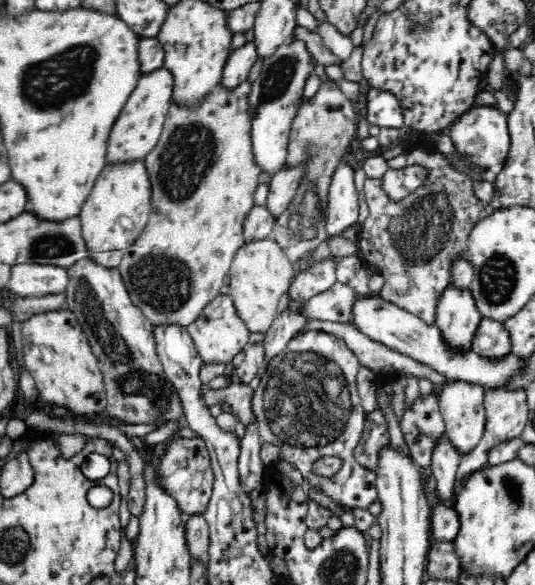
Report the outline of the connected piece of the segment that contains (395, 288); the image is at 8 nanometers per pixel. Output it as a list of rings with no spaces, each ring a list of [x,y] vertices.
[[[418,149],[408,152],[405,157],[399,154],[387,160],[387,165],[392,170],[421,166],[425,170],[425,179],[419,188],[416,187],[408,196],[392,199],[388,198],[384,189],[384,179],[366,178],[363,190],[369,206],[369,215],[361,224],[356,252],[369,268],[383,276],[384,284],[378,294],[384,300],[415,314],[427,323],[434,324],[440,295],[450,283],[454,262],[465,258],[468,235],[473,225],[482,220],[480,210],[484,208],[484,203],[475,195],[474,180],[466,172],[458,170],[452,160],[438,150],[424,152],[424,149]]]

